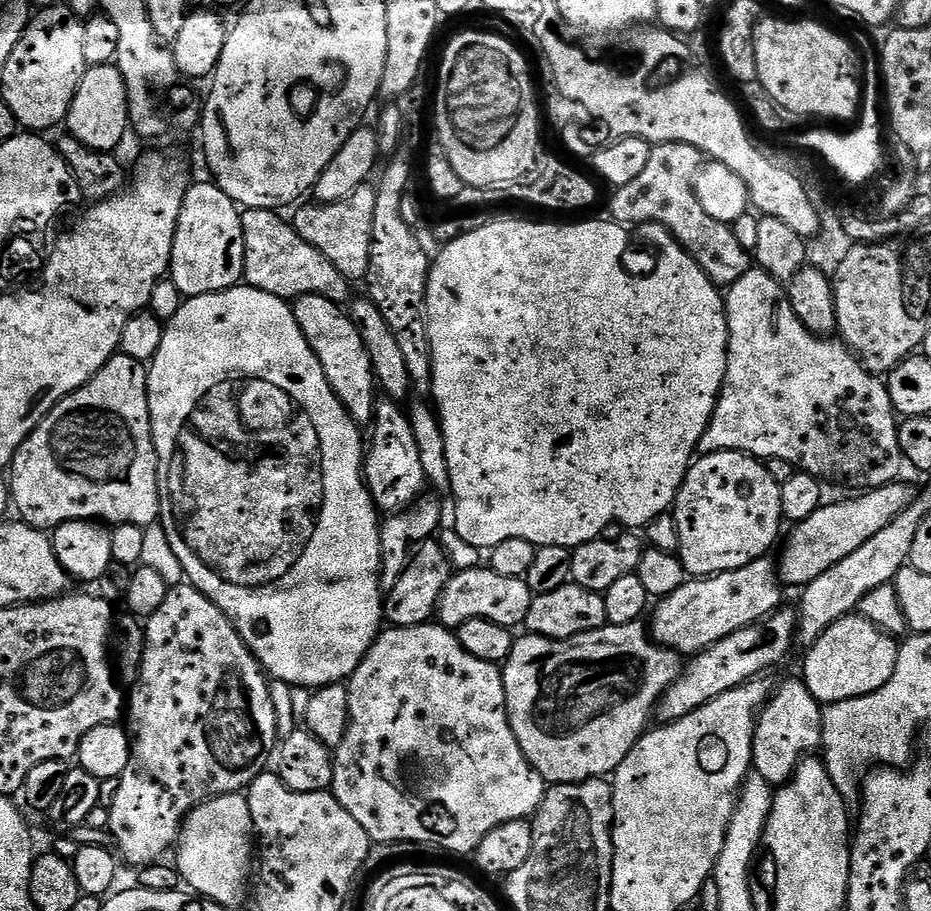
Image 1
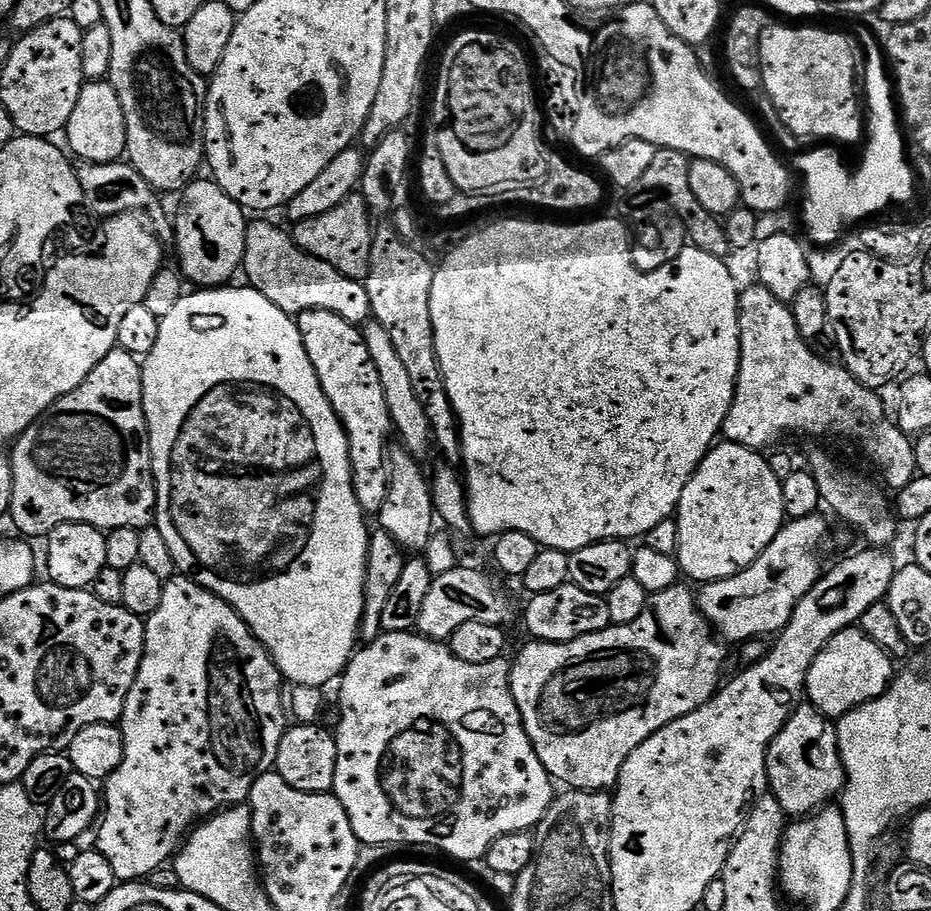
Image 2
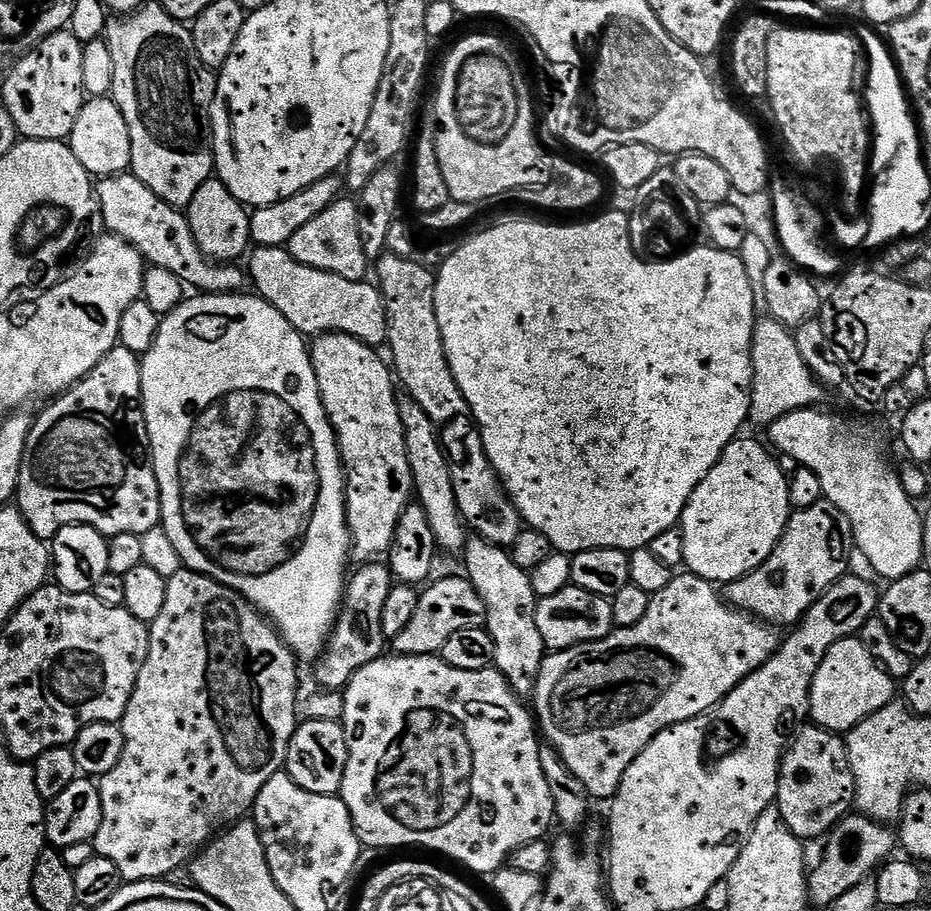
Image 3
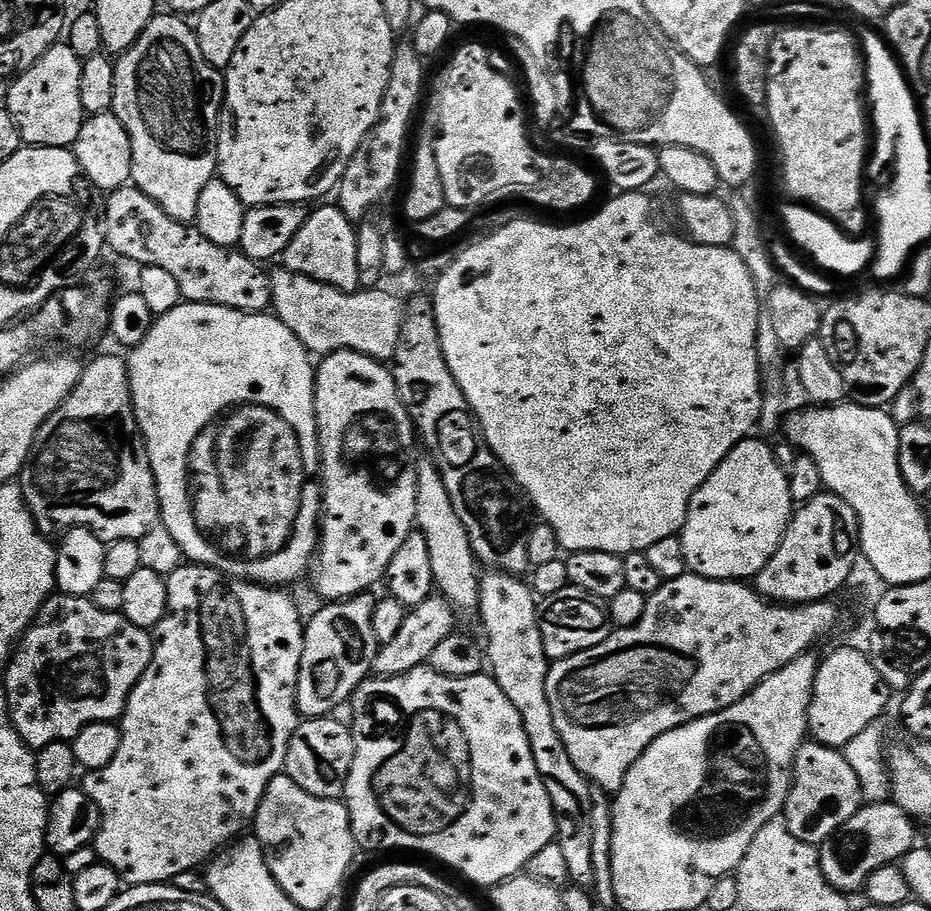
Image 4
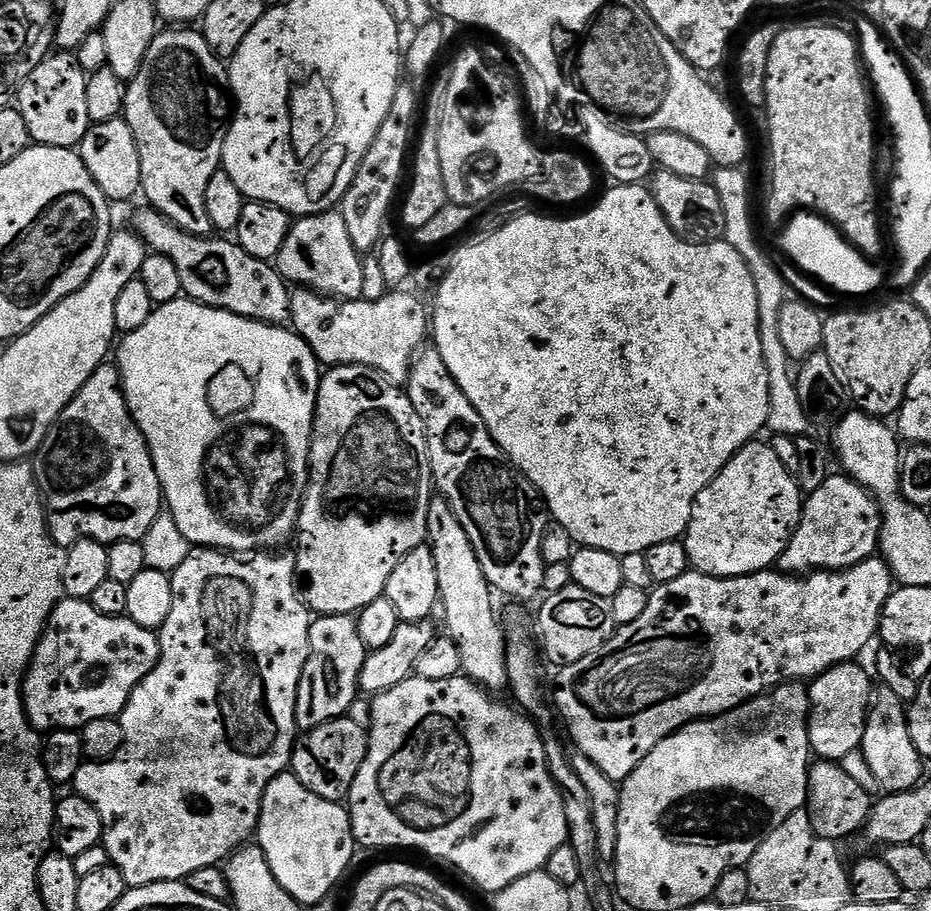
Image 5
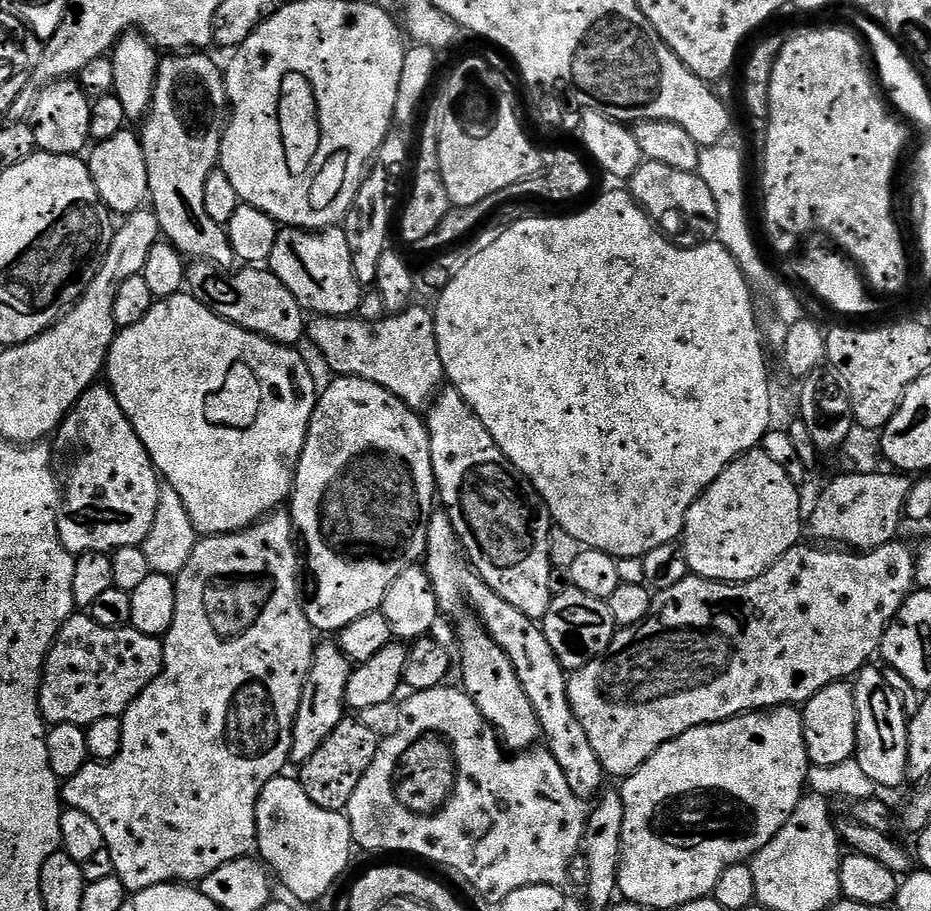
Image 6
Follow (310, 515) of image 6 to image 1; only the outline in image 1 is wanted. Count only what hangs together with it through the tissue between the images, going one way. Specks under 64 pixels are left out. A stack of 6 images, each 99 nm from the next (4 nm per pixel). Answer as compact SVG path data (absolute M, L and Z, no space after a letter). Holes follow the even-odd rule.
M318 294L300 296L291 305L291 310L330 382L332 393L340 399L342 406L357 424L371 425L378 399L378 385L372 373L372 359L366 350L366 342L351 315L330 298L322 298Z

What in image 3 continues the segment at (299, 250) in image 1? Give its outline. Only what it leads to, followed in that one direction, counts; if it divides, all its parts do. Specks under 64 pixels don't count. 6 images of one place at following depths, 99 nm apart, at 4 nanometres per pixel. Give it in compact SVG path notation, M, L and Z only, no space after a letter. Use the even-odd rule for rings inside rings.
M253 247L247 260L246 272L250 284L256 287L253 289L305 337L315 338L325 332L341 332L373 346L383 345L387 341L384 296L375 283L342 278L326 270L314 270L314 266L302 266L302 262L290 255L287 247Z

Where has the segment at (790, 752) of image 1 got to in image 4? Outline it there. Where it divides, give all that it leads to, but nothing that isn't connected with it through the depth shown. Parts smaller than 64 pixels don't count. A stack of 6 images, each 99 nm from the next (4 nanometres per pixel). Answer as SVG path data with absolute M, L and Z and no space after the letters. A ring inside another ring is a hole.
M805 742L800 747L796 755L796 765L792 767L792 788L788 791L788 803L785 804L782 813L783 819L788 821L789 828L797 836L801 836L807 844L825 844L839 828L850 822L850 818L854 818L854 814L858 814L858 810L863 808L865 803L858 774L854 774L854 766L846 762L843 751L815 742Z

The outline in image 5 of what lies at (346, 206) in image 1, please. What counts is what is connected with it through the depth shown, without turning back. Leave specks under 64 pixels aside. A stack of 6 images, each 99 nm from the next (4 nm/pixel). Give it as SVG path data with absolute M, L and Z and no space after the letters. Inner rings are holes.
M338 210L299 217L289 227L288 237L286 242L282 242L274 267L289 285L311 288L321 296L358 300L362 294L362 253L354 250L354 242L350 242L350 233L346 231L346 218L342 218Z

